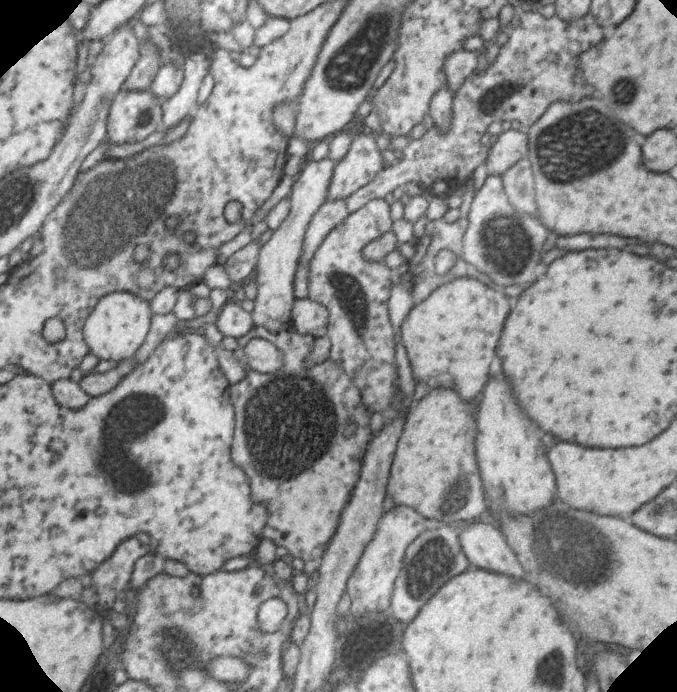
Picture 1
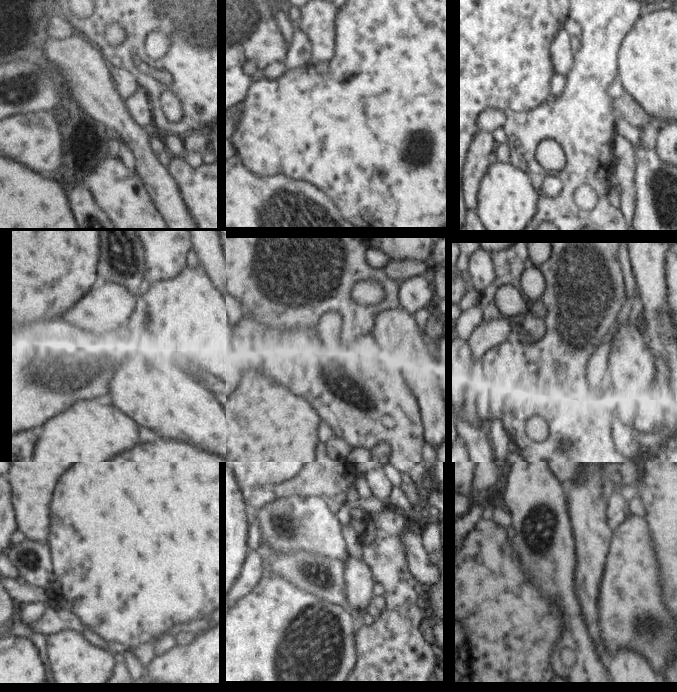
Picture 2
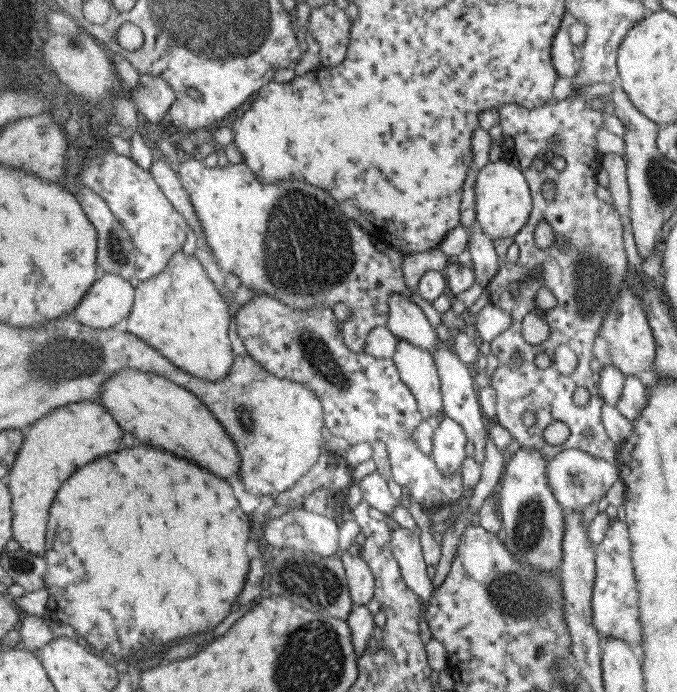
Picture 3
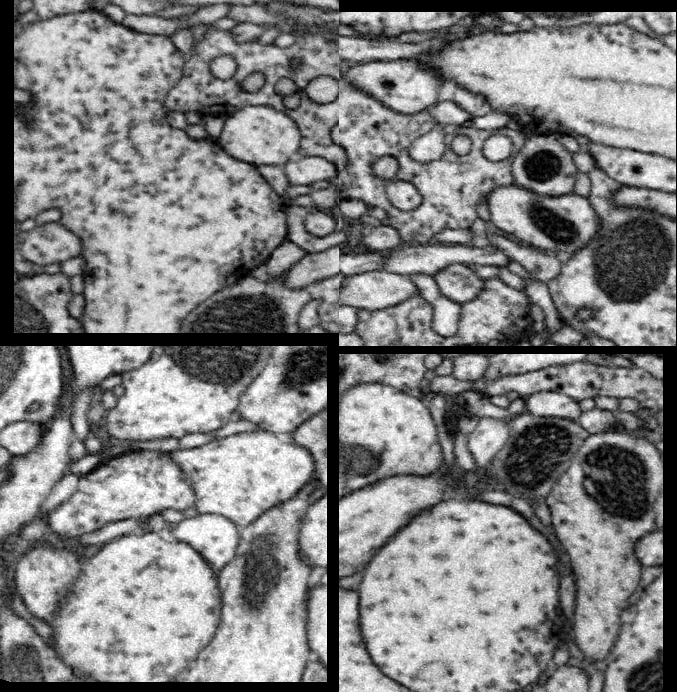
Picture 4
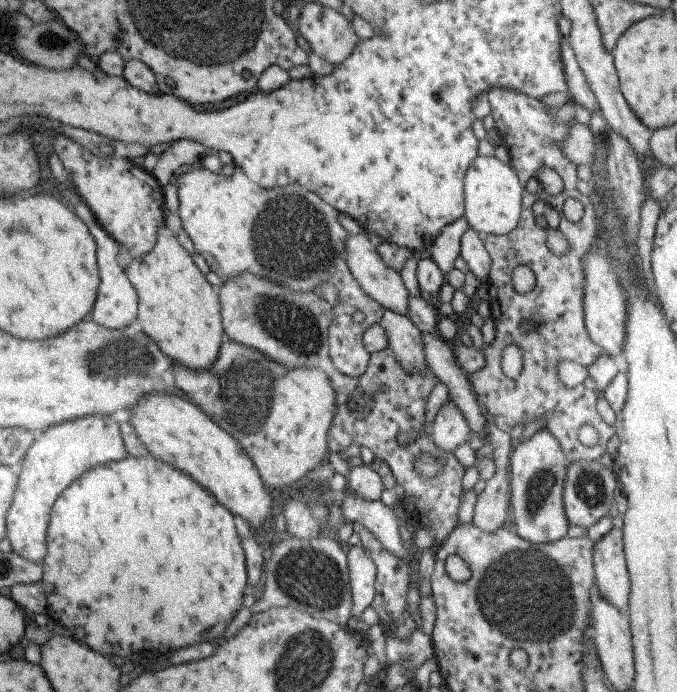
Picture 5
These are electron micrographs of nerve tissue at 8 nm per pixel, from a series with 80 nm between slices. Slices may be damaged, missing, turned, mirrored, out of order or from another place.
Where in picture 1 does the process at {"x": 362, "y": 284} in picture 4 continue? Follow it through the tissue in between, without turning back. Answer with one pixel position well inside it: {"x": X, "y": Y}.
{"x": 330, "y": 213}

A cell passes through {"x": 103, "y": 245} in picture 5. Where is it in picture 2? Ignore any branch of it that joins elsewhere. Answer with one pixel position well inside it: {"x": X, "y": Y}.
{"x": 107, "y": 307}

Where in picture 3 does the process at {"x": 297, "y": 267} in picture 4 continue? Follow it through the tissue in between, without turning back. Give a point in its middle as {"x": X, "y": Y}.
{"x": 408, "y": 321}

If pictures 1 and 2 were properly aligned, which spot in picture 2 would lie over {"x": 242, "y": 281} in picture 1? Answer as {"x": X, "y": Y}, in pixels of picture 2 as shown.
{"x": 438, "y": 330}

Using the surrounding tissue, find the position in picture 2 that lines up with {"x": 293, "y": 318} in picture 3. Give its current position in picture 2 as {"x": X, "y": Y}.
{"x": 278, "y": 326}

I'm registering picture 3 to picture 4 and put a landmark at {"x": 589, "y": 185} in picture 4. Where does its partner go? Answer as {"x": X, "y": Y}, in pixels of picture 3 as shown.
{"x": 581, "y": 532}

